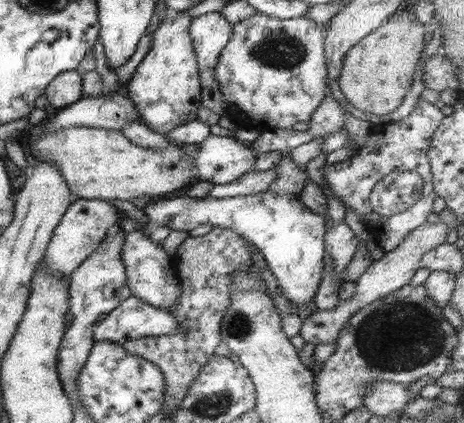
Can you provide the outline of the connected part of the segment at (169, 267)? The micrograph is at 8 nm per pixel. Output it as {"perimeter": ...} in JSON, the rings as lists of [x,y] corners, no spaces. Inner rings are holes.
{"perimeter":[[[129,228],[125,235],[125,242],[120,252],[120,259],[126,267],[127,284],[131,288],[131,295],[139,297],[142,301],[168,310],[173,303],[181,297],[183,289],[181,281],[178,279],[174,265],[173,257],[168,255],[161,243],[154,243],[149,236],[140,234],[133,228]]]}

